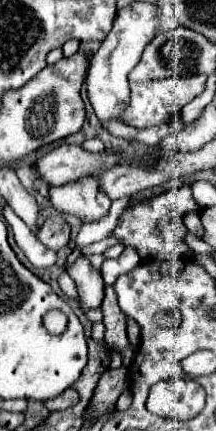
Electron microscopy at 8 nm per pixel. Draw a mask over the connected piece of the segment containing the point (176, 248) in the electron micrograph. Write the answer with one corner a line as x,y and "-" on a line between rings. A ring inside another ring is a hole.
182,185
172,191
164,191
152,199
144,199
138,203
130,203
124,207
124,213
118,219
116,229
110,233
110,237
118,239
124,247
134,247
142,261
148,259
176,259
188,255
188,245
184,243
186,225
184,215
188,211
200,211
196,201
192,199
190,187
-
148,221
148,225
144,225

